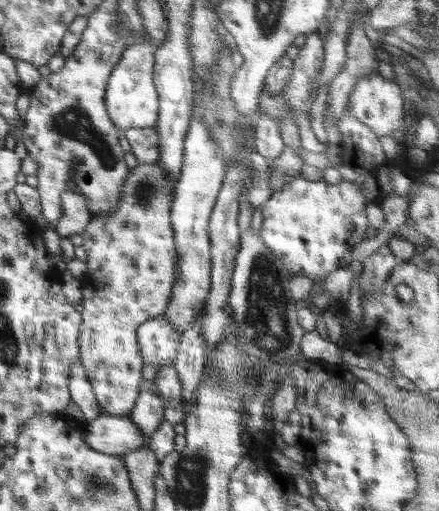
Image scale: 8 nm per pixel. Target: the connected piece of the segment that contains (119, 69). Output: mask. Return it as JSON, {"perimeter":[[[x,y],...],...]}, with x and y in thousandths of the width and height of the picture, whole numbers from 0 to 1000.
{"perimeter":[[[330,78],[287,92],[251,143],[239,176],[239,209],[248,233],[273,258],[289,250],[353,247],[362,217],[362,192],[349,159],[351,104],[358,94]]]}

